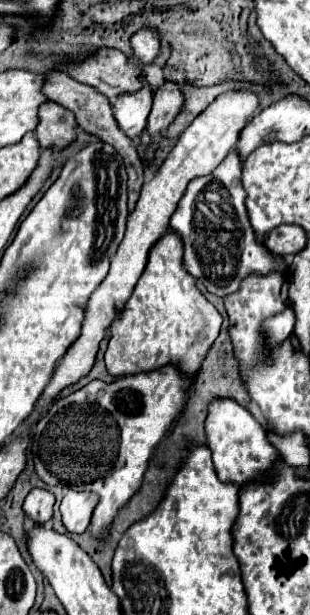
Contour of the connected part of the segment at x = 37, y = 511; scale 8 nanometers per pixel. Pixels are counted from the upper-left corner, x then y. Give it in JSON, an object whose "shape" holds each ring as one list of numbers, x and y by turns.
{"shape":[[32,489,24,501,24,511,26,515,34,521,44,525,52,517,52,505,54,505,54,495,48,489]]}

